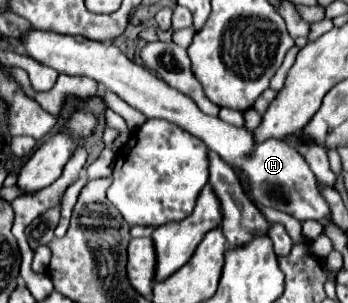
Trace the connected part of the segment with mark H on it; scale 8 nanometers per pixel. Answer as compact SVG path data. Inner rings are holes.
M32 30L30 36L22 40L22 44L26 46L28 56L58 70L60 74L94 78L98 84L116 92L124 102L140 110L146 118L172 120L180 128L204 140L206 146L212 152L216 152L228 166L238 168L246 176L250 186L250 196L256 204L282 210L300 222L324 220L330 216L328 204L324 204L324 198L318 192L314 172L310 170L306 160L296 152L296 148L292 148L292 144L276 138L256 142L254 134L248 132L246 128L236 128L220 118L204 114L190 96L174 90L164 80L154 76L148 68L128 60L118 46L94 42L84 36L64 36L64 34L42 32L42 30Z

